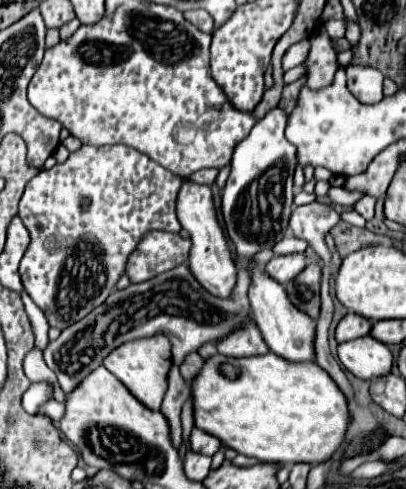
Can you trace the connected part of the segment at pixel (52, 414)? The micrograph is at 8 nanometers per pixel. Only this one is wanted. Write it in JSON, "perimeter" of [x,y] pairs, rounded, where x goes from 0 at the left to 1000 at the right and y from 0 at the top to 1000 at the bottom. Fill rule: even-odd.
{"perimeter":[[[131,812],[113,822],[108,828],[103,828],[91,847],[113,847],[118,849],[128,859],[135,863],[145,863],[148,855],[158,849],[158,826],[143,826]]]}

